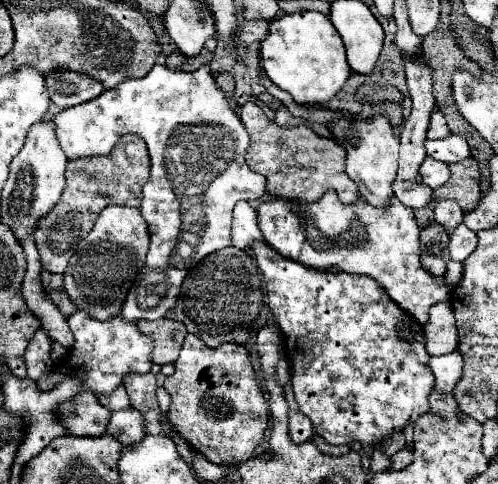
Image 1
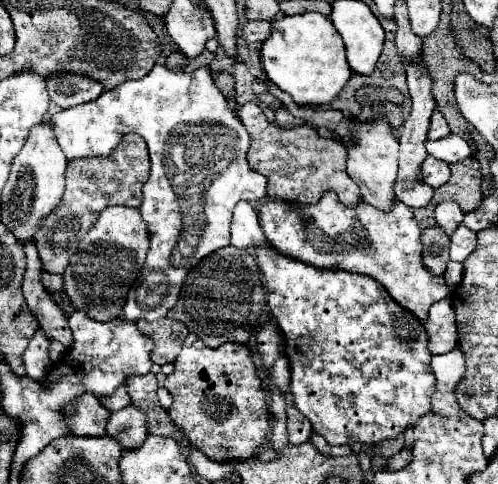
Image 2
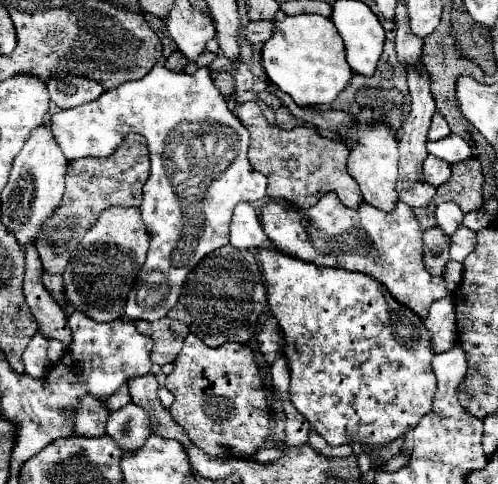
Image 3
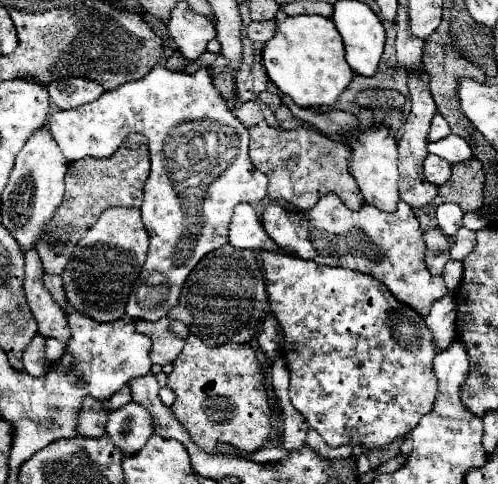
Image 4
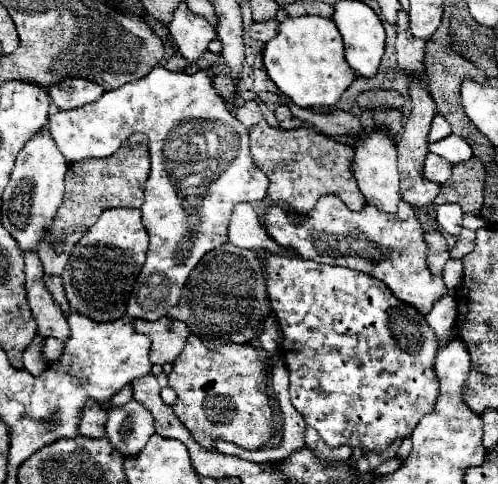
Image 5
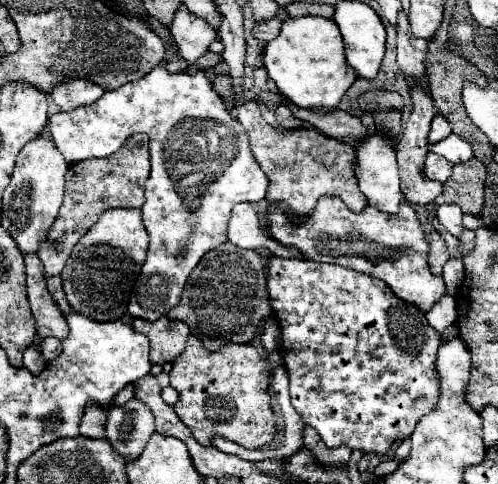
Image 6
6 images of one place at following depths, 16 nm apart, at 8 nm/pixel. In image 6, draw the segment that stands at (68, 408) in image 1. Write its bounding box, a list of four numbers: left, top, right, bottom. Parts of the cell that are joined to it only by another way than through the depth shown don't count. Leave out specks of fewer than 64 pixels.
[80,404,106,438]

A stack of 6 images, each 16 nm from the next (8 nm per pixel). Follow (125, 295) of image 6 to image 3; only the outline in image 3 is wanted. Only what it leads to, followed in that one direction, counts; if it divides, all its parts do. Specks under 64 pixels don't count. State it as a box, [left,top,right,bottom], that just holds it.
[62,206,148,322]

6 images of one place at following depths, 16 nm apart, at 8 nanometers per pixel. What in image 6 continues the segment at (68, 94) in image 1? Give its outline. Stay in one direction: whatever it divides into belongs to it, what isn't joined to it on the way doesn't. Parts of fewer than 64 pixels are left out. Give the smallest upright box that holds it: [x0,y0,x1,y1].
[50,80,104,112]

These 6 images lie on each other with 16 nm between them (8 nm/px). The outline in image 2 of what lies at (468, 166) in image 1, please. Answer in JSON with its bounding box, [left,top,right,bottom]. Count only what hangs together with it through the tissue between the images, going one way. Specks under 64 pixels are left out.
[434,158,482,212]

